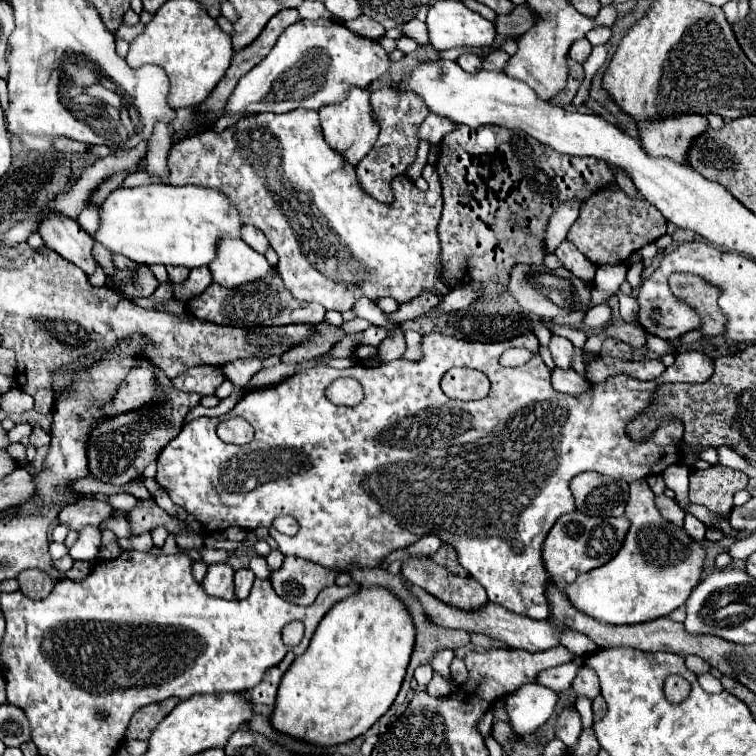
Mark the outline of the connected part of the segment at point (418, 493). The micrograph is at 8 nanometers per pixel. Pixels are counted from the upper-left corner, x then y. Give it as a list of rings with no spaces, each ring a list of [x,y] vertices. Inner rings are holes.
[[[431,333],[423,337],[423,359],[419,363],[413,361],[405,361],[405,359],[397,359],[397,361],[389,361],[389,363],[381,363],[379,367],[367,369],[361,365],[349,367],[349,369],[333,369],[329,365],[317,365],[305,373],[297,373],[277,385],[265,387],[265,389],[253,389],[253,393],[245,393],[239,403],[221,417],[199,417],[193,419],[189,425],[185,425],[181,429],[181,435],[177,435],[177,439],[173,439],[173,443],[169,443],[169,447],[165,447],[165,451],[161,451],[161,455],[157,457],[157,475],[155,481],[157,485],[169,493],[171,501],[179,507],[183,507],[189,515],[195,517],[195,521],[201,525],[201,529],[205,533],[219,533],[225,531],[227,527],[241,527],[247,531],[253,531],[257,527],[269,527],[271,537],[279,543],[279,549],[283,555],[295,555],[313,563],[319,563],[323,567],[329,569],[341,569],[345,571],[351,565],[365,565],[365,567],[377,567],[379,561],[391,553],[393,549],[403,549],[413,545],[415,541],[419,541],[425,535],[433,535],[437,529],[437,535],[441,541],[453,545],[453,549],[459,555],[459,563],[463,565],[463,569],[477,579],[483,589],[487,591],[489,601],[503,605],[505,609],[531,617],[531,619],[547,619],[549,617],[549,607],[545,601],[545,567],[541,563],[541,545],[549,533],[549,529],[553,527],[553,523],[563,515],[563,513],[571,513],[575,511],[575,501],[569,489],[569,481],[583,473],[583,471],[597,471],[597,473],[611,473],[613,479],[623,479],[627,483],[633,483],[637,479],[645,479],[649,475],[657,475],[663,473],[665,467],[675,465],[681,461],[681,451],[679,451],[679,443],[683,437],[683,427],[677,421],[671,421],[669,425],[661,427],[649,441],[639,443],[629,439],[629,435],[625,433],[625,427],[629,423],[629,419],[633,419],[643,407],[647,407],[651,403],[651,397],[655,393],[655,387],[661,383],[673,383],[673,381],[681,381],[681,383],[705,383],[709,381],[709,377],[713,375],[713,359],[701,351],[685,351],[677,355],[677,361],[667,367],[667,371],[663,375],[659,375],[653,381],[639,381],[635,377],[629,375],[613,375],[607,377],[603,383],[597,385],[589,385],[589,391],[585,391],[583,397],[573,397],[573,395],[565,395],[565,393],[557,393],[551,387],[549,381],[549,367],[543,363],[543,359],[537,355],[537,337],[533,333],[525,333],[525,335],[517,335],[517,339],[509,339],[505,343],[477,343],[477,341],[461,341],[457,337],[445,337],[439,333]],[[509,347],[525,347],[529,351],[533,351],[535,355],[531,357],[531,361],[527,361],[523,367],[515,367],[515,369],[505,369],[499,365],[499,357],[505,349]],[[451,367],[469,367],[469,369],[481,369],[489,381],[491,381],[491,391],[485,399],[479,401],[457,401],[457,399],[449,399],[447,395],[443,395],[439,381],[445,375],[447,369]],[[339,377],[355,377],[365,391],[365,399],[355,405],[355,407],[345,407],[345,405],[333,405],[327,397],[325,397],[325,389],[329,387],[331,381],[339,379]],[[229,417],[243,417],[247,419],[253,429],[255,429],[255,437],[251,443],[247,445],[229,445],[223,443],[215,429],[219,425],[219,421],[225,421]],[[251,475],[257,475],[257,485],[255,489],[251,489]],[[279,515],[293,515],[301,529],[295,537],[287,537],[281,535],[277,529],[271,527],[273,519]]]

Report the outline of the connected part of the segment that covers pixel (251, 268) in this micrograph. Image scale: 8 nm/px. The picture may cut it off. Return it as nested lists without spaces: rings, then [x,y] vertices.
[[[225,237],[217,245],[217,259],[213,259],[209,271],[215,283],[233,289],[241,283],[267,277],[271,273],[271,265],[245,241]]]

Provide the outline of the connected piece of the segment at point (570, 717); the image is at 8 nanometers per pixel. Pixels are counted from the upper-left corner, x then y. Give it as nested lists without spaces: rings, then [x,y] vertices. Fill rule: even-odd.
[[[567,705],[559,713],[559,717],[555,721],[555,735],[557,735],[557,739],[561,739],[567,745],[567,749],[573,751],[573,747],[577,745],[577,739],[579,739],[581,731],[583,731],[583,727],[581,727],[579,713],[575,711],[573,705]]]

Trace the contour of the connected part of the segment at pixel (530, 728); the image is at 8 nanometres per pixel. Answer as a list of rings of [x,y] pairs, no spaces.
[[[527,683],[519,687],[505,699],[509,727],[517,739],[535,733],[553,713],[557,703],[557,693],[539,685]]]

